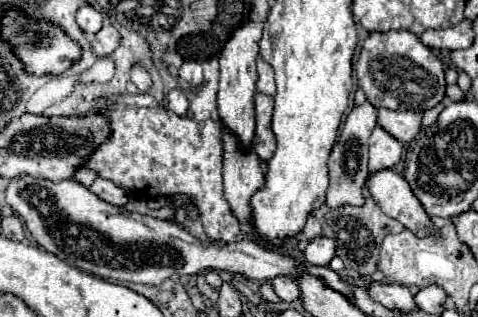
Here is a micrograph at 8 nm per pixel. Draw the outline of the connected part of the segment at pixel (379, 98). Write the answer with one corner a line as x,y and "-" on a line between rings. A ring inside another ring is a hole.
409,30
371,32
363,42
355,72
359,88
375,108
425,112
445,96
445,72
439,58

